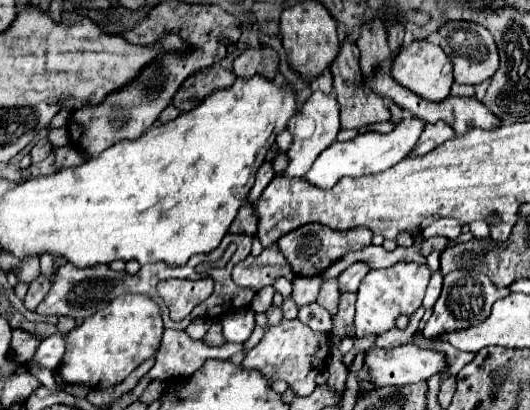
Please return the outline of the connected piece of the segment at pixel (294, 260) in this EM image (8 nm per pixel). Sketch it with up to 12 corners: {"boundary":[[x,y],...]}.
{"boundary":[[305,224],[277,244],[297,276],[319,276],[367,248],[367,228]]}

